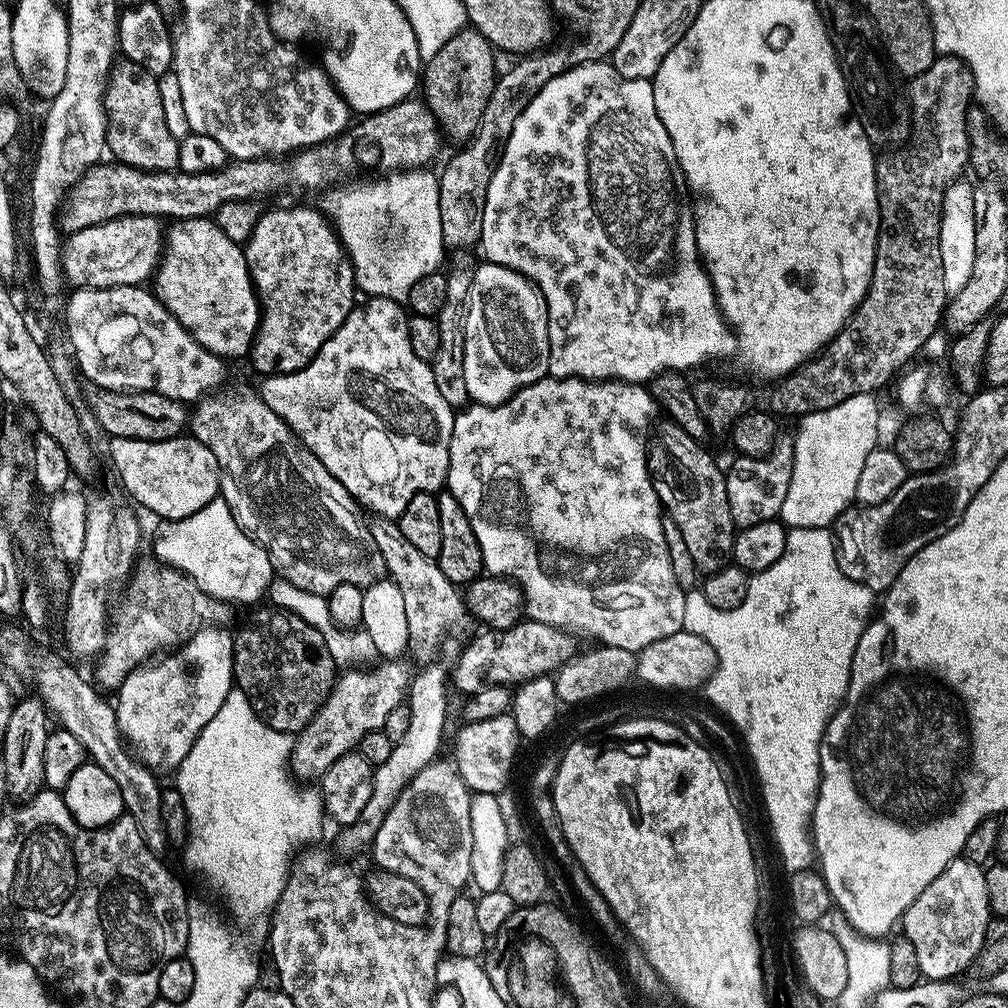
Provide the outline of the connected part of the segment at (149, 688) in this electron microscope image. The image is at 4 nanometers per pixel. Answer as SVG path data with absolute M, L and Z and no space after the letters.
M197 627L175 650L161 655L161 660L140 663L121 682L114 699L116 721L136 759L147 768L179 768L198 734L206 730L206 722L218 714L222 702L234 690L233 639L233 633L224 628Z

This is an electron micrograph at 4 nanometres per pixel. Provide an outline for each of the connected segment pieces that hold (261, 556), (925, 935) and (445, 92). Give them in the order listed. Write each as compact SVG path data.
M217 497L204 506L202 510L198 510L184 519L163 519L158 523L160 524L154 532L155 554L166 563L164 565L170 565L173 569L191 577L199 593L203 595L205 593L218 600L242 604L256 602L267 595L267 590L276 577L276 569L272 560L265 548L256 540L251 540L238 526L232 508L223 500L223 497Z
M957 858L914 898L902 917L903 939L909 940L918 953L918 966L924 980L950 980L975 965L984 949L988 921L993 919L986 890L985 869Z
M465 26L423 65L422 99L440 121L443 131L460 140L456 142L467 141L469 136L473 136L482 118L482 110L486 110L486 102L490 102L498 75L495 55L492 43L482 38L480 31Z

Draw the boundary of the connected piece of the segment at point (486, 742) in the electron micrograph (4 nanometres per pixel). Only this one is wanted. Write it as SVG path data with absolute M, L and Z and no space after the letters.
M511 714L498 718L486 718L486 722L461 723L456 732L456 745L452 748L451 759L458 775L466 782L473 793L491 792L500 794L505 791L508 779L514 776L517 763L516 747L522 744L520 731Z

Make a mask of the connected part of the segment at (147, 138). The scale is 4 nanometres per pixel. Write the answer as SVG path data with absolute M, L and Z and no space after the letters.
M121 59L113 63L112 72L108 75L108 88L104 91L104 113L108 119L108 139L106 148L113 152L115 159L121 164L129 164L142 172L170 172L180 163L180 141L166 130L166 118L162 115L162 94L157 77Z

